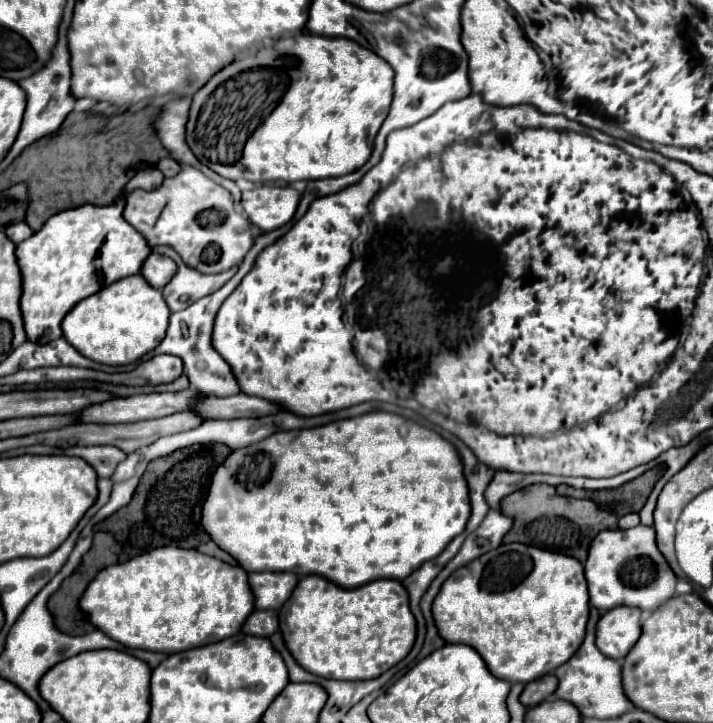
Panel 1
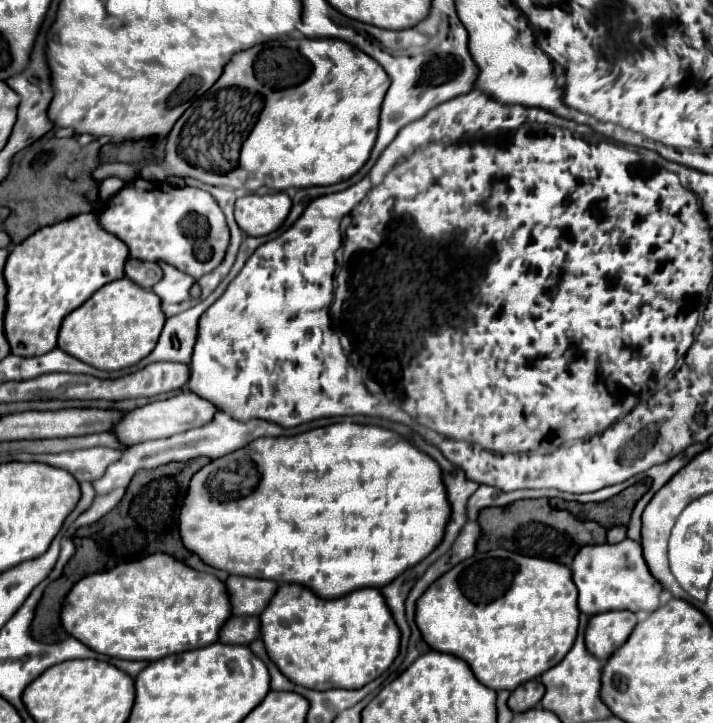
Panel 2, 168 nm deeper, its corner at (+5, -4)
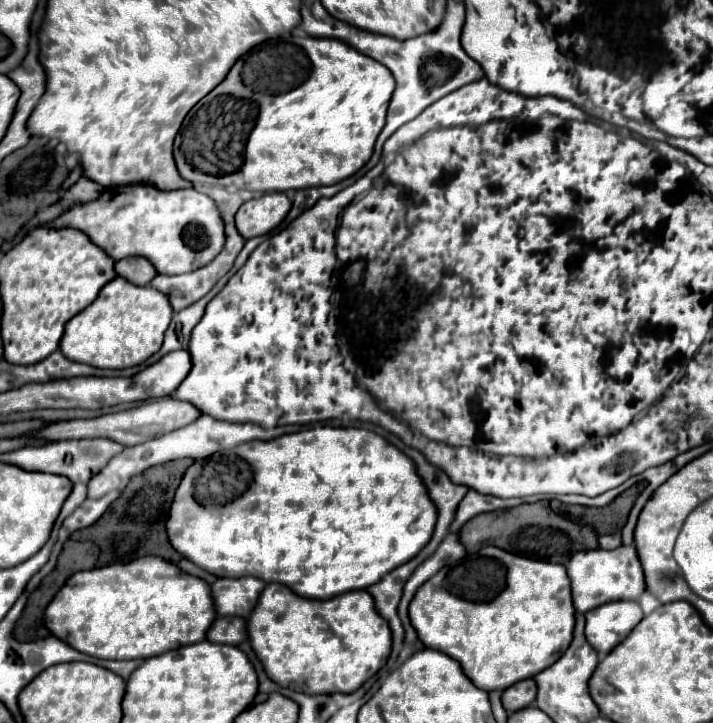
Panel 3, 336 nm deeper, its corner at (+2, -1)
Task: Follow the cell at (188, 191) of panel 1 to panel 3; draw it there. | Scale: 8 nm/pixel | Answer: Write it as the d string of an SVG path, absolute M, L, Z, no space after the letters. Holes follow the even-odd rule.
M130 184L130 186L120 186L120 188L104 188L98 200L68 210L58 220L54 220L50 226L74 226L86 232L90 240L98 244L100 248L104 248L108 256L112 256L114 260L120 260L126 256L144 256L154 264L158 274L194 272L210 264L224 248L224 222L220 218L216 202L210 196L194 188L158 190L152 184Z

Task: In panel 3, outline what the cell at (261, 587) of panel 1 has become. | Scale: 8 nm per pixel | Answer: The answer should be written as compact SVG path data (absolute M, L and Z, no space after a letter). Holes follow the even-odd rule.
M254 576L218 578L212 584L212 596L218 616L244 616L248 618L264 590L266 582Z

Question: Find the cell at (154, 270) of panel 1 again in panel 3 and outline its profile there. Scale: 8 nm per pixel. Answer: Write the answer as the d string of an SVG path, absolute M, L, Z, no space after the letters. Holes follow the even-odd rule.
M122 258L116 262L116 272L136 286L148 286L158 274L146 258Z

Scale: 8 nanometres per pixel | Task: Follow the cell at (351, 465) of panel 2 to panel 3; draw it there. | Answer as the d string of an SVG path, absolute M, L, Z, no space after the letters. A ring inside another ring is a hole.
M314 426L302 432L284 434L274 440L254 440L240 444L230 450L220 450L212 454L210 458L196 460L184 474L174 502L170 506L170 518L168 518L168 538L170 544L188 560L192 560L196 566L216 574L216 576L256 576L264 582L280 582L288 584L294 592L300 592L300 596L312 596L312 598L332 598L350 590L364 590L376 582L380 582L392 568L398 568L400 564L406 564L406 560L412 560L432 538L436 526L436 504L432 504L432 498L428 496L428 490L424 488L424 480L416 472L416 464L394 444L390 444L386 438L378 436L376 432L362 430L362 428L334 428L334 426Z

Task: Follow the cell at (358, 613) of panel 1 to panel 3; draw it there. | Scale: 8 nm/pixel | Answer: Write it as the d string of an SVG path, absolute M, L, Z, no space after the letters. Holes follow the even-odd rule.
M268 584L248 618L248 634L256 656L266 668L266 674L276 684L304 694L354 692L386 664L392 650L392 630L378 614L374 598L366 590L352 590L330 600L314 600L298 596L284 584Z

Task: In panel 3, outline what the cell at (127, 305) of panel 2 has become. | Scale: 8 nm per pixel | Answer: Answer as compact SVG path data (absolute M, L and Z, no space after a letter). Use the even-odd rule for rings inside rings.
M118 276L100 290L98 298L88 308L78 312L66 324L60 350L70 360L96 368L120 370L138 366L160 350L170 318L172 308L162 292L156 292L152 286L134 286L126 278Z

